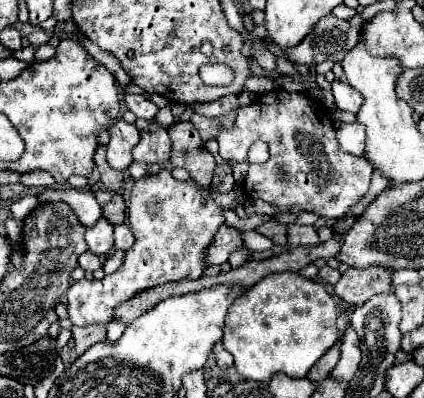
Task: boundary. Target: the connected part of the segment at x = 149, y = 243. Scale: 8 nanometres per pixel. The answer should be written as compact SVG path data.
M168 169L134 181L128 219L136 243L130 251L126 251L122 267L114 275L106 275L104 279L84 277L70 287L68 313L74 325L106 325L112 321L114 305L128 301L128 297L134 297L134 293L168 281L202 277L206 269L204 253L216 229L224 223L222 207L212 201L206 189L200 189L200 185L196 185L192 179L176 181Z

